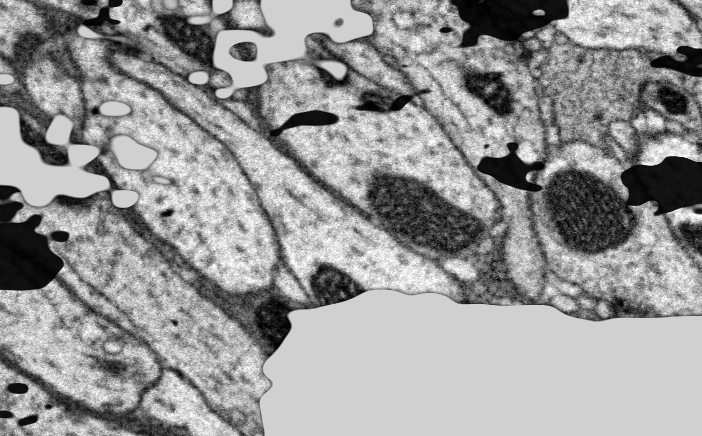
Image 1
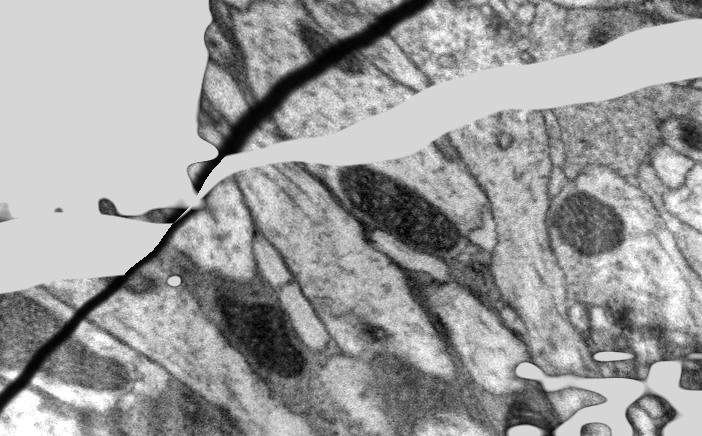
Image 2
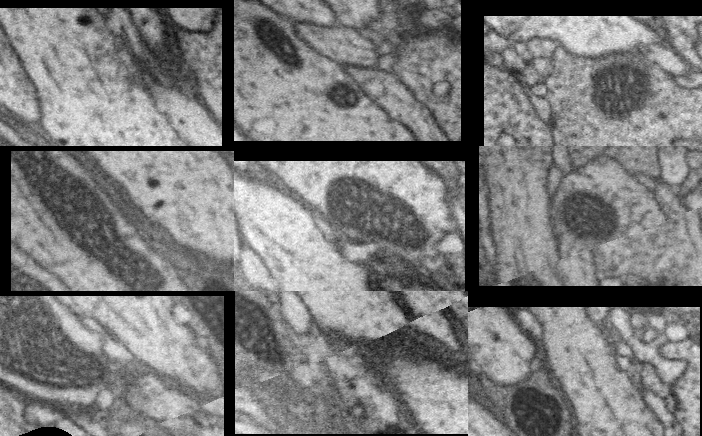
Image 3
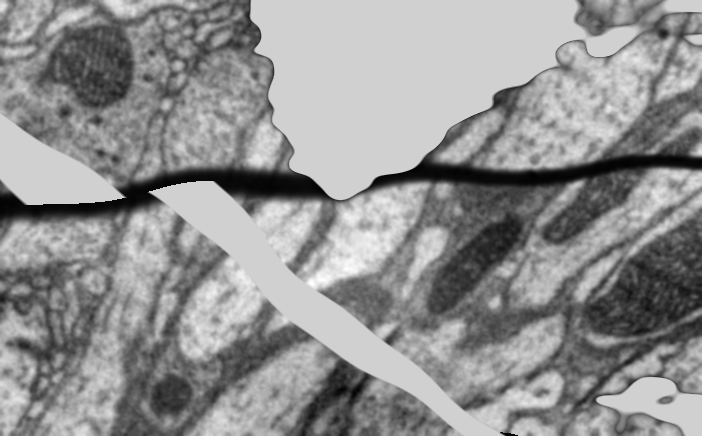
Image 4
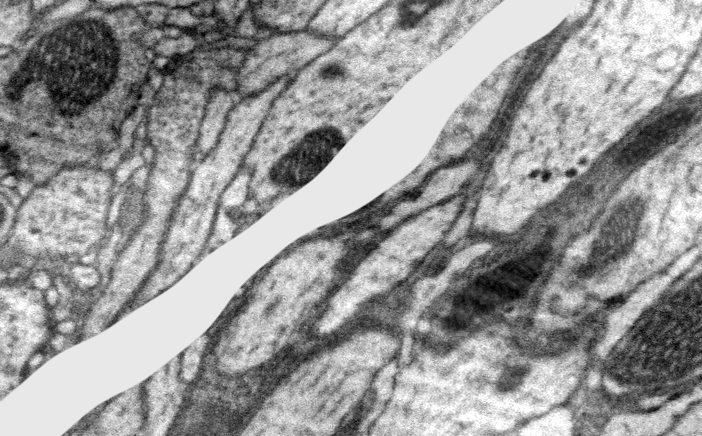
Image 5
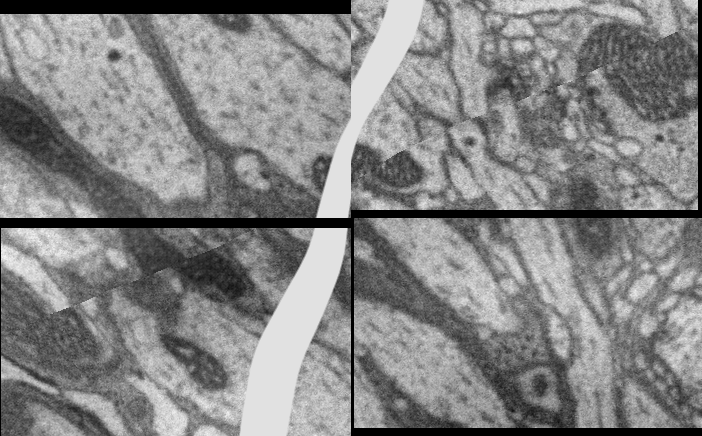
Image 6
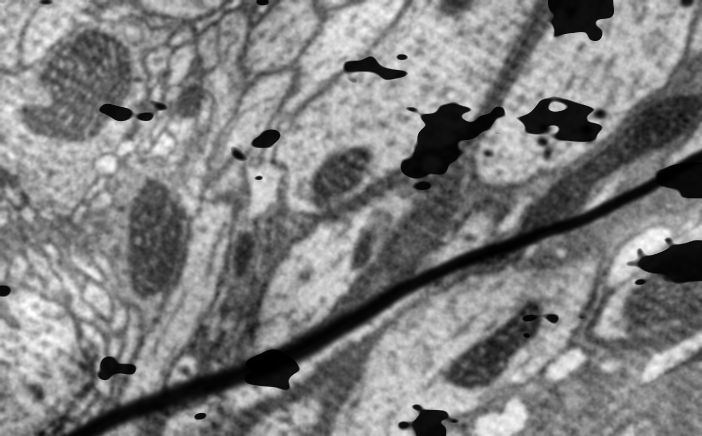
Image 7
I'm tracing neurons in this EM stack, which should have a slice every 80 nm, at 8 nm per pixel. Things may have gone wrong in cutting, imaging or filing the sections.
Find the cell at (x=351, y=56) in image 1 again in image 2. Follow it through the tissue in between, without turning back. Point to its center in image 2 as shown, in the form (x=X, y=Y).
(x=381, y=50)

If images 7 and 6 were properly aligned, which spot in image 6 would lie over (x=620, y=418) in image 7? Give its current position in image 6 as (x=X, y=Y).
(x=87, y=431)

